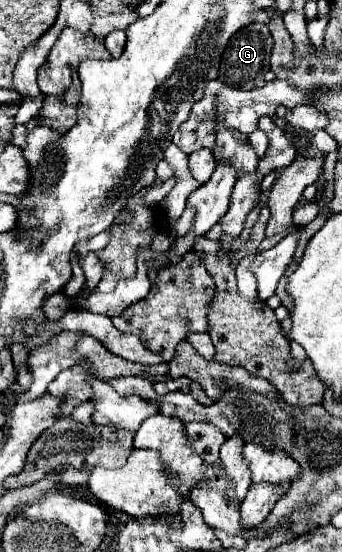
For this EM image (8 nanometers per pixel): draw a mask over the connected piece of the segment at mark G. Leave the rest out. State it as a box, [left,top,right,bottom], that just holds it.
[219,23,273,89]

